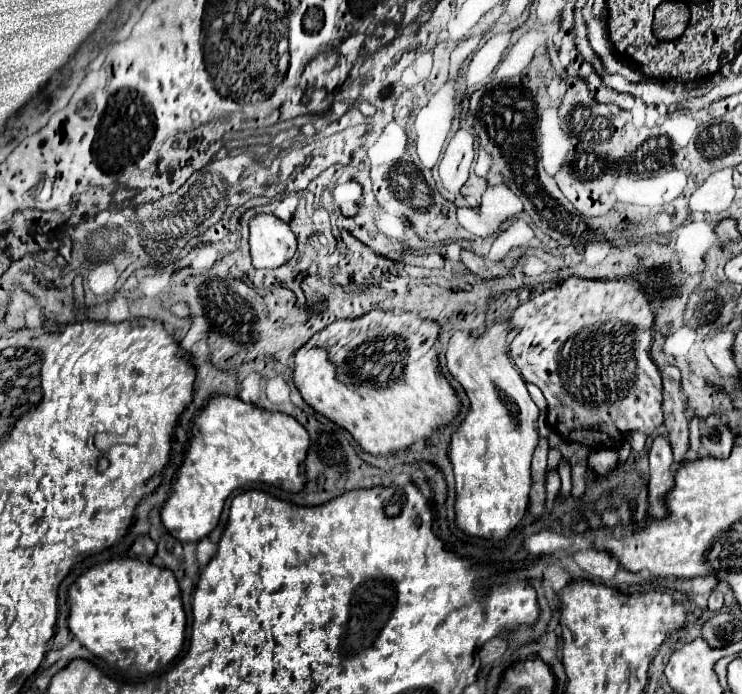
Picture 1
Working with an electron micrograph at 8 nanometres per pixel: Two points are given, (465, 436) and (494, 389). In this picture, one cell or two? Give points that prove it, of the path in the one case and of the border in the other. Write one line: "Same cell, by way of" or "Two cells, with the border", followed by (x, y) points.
Same cell, by way of (489, 417)

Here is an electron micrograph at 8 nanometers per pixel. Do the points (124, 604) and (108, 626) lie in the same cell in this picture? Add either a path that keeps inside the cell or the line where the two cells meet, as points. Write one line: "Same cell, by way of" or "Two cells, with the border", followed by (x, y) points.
Same cell, by way of (117, 615)

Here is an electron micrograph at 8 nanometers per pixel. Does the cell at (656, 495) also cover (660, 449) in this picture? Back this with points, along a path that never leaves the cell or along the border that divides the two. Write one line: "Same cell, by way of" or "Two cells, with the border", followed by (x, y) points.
Same cell, by way of (665, 462)

